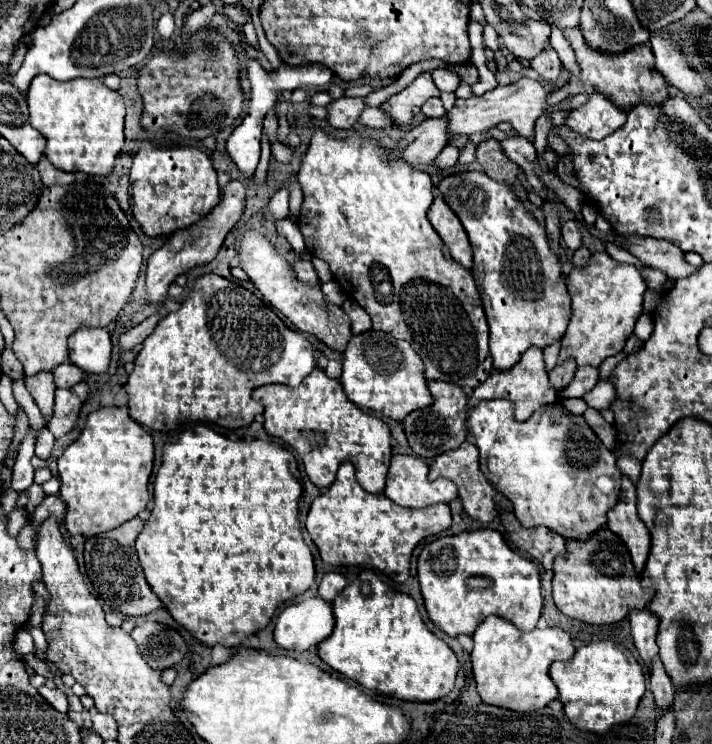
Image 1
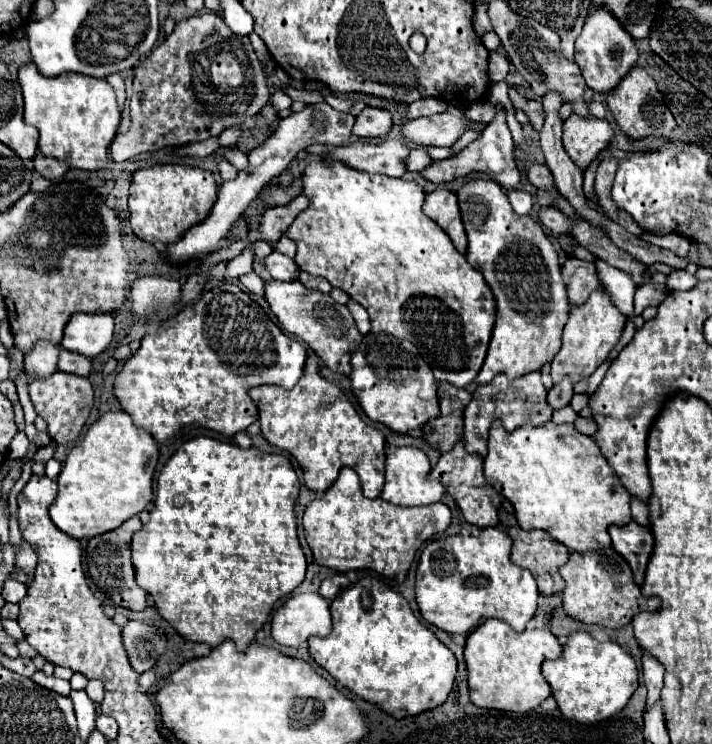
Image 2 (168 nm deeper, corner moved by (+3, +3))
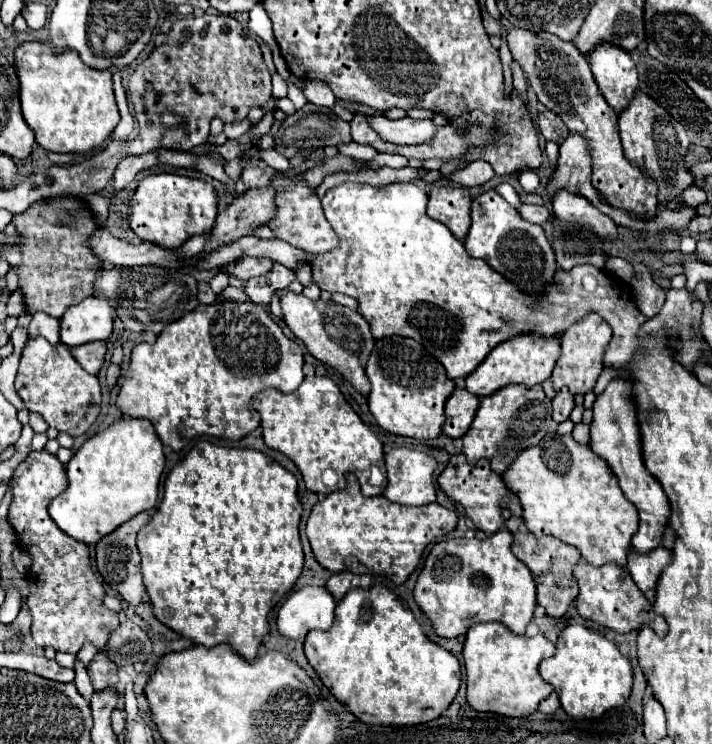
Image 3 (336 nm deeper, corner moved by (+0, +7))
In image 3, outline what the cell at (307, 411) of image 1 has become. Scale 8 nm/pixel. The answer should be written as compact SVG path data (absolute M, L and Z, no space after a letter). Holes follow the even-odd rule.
M306 377L292 395L284 395L276 389L260 391L252 397L252 407L262 417L264 443L296 463L308 491L331 493L343 489L345 474L350 472L358 477L364 497L382 495L384 485L374 487L368 483L372 465L378 465L384 471L382 443L344 401L330 377Z

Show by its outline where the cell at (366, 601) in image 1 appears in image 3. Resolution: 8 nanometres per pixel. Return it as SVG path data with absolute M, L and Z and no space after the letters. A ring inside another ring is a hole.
M382 583L372 585L368 591L360 587L344 595L336 605L334 625L326 631L308 633L304 653L328 691L366 725L408 727L438 719L454 701L462 681L458 659L450 651L428 641L412 611Z

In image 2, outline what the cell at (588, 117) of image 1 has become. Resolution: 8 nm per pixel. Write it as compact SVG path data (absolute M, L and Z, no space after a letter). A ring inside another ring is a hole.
M571 113L569 119L563 123L563 147L581 169L585 169L591 159L611 143L611 139L611 123L591 113L587 113L585 117Z

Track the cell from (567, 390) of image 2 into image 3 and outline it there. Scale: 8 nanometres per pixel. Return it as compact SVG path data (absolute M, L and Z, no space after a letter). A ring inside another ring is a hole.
M562 389L560 393L556 393L556 397L552 399L552 419L556 423L562 423L570 417L572 409L574 409L574 399L568 393L568 389Z

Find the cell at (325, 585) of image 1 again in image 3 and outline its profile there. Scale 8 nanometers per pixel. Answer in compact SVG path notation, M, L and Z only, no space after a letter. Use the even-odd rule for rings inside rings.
M346 571L332 575L332 577L328 579L328 583L326 583L328 591L332 593L332 597L334 597L336 601L340 601L340 597L344 597L350 589L354 589L354 587L358 587L358 585L360 585L360 577L354 575L354 573L346 573Z

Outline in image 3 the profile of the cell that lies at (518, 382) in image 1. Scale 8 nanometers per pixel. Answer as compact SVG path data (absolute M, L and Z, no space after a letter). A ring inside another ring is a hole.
M508 385L482 399L468 433L462 437L462 453L468 461L488 459L492 471L502 475L524 449L538 445L548 433L556 433L556 427L550 413L550 399L546 399L542 385L532 389Z

